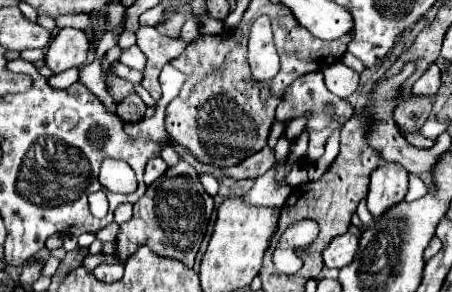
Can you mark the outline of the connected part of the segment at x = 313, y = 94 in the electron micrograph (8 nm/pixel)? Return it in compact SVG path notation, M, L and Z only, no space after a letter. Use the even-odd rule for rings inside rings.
M320 70L304 74L302 78L298 78L296 82L290 84L290 88L286 90L282 104L278 106L278 114L276 120L282 124L292 122L294 118L308 118L306 122L306 130L310 134L310 142L308 142L308 152L304 156L306 162L316 162L322 154L324 154L324 146L326 140L332 136L334 130L338 130L350 116L354 114L354 108L348 100L338 98L336 94L332 94L326 84L324 84L324 74Z

